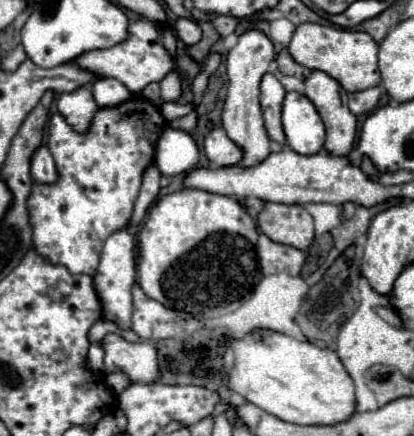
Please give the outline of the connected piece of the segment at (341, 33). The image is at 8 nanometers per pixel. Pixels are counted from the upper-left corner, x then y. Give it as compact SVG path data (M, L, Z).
M304 23L298 25L290 43L286 45L290 57L308 67L310 71L324 71L334 77L348 93L364 91L380 83L378 71L378 45L376 41L362 31L350 31L332 25L318 25L318 23Z

